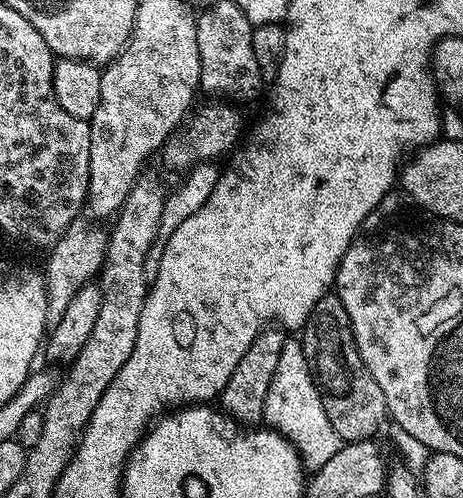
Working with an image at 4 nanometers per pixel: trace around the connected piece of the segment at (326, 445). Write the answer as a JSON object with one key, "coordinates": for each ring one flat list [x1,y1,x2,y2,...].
{"coordinates":[[285,341,282,345,278,370,274,372,274,381,270,381,270,393,266,393,263,422,296,446,305,468,315,469,326,465,326,461,338,453,342,440,338,429,330,425,330,417,322,405,316,383,312,380,312,370,306,361,303,342]]}

